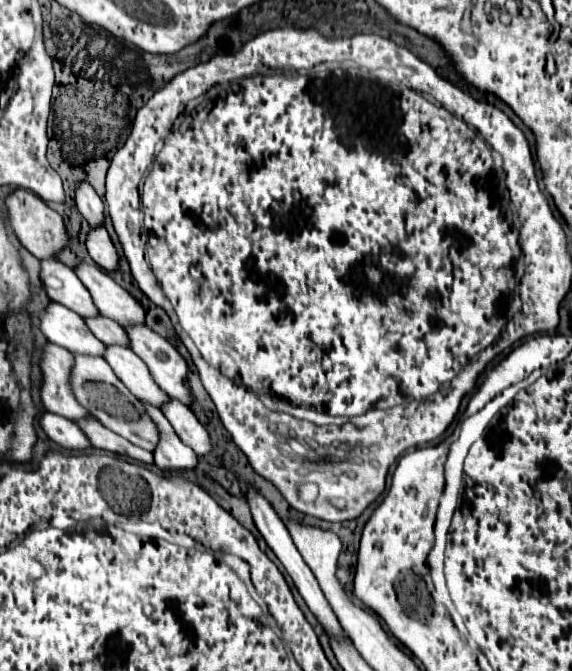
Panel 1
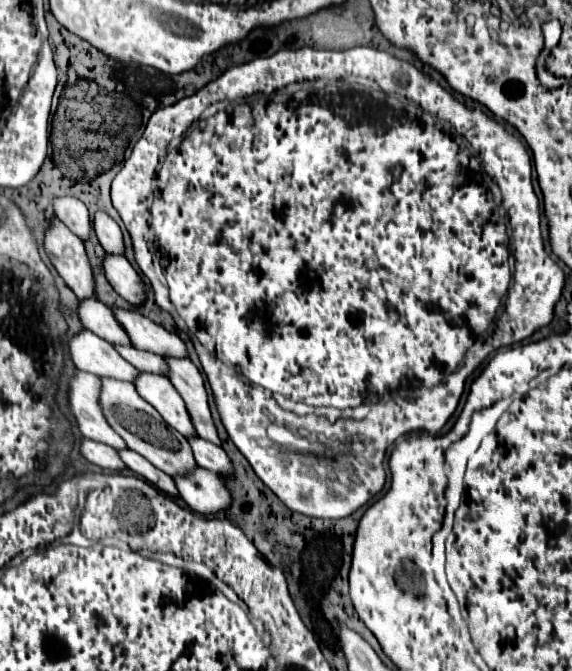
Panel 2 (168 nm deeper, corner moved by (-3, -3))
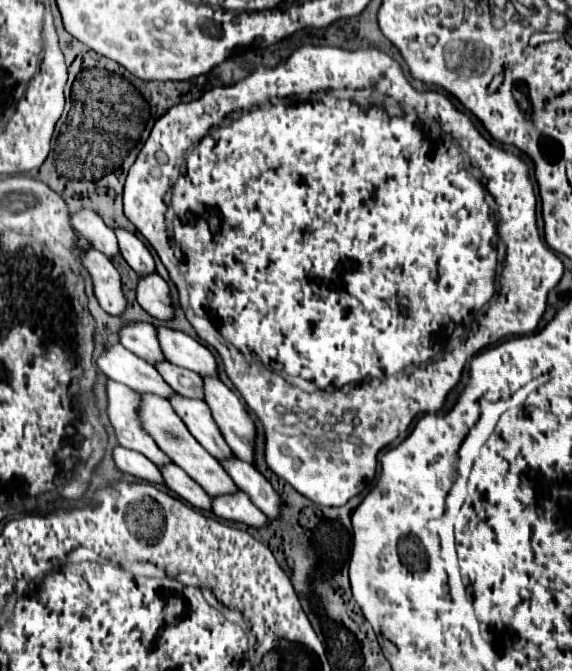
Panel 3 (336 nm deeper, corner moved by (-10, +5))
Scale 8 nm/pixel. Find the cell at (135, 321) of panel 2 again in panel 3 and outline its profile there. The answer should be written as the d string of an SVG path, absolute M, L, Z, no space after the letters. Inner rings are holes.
M157 327L159 331L159 343L161 349L167 357L167 361L171 361L173 365L179 365L183 369L195 371L201 377L217 377L219 369L217 369L217 361L215 355L203 347L199 341L195 341L193 337L169 329L169 327Z

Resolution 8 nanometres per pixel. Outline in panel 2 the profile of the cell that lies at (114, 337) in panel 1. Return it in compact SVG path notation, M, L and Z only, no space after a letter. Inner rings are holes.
M114 345L114 349L128 361L132 363L138 371L150 371L150 373L160 373L164 375L164 361L160 355L150 353L150 351L140 351L132 345Z

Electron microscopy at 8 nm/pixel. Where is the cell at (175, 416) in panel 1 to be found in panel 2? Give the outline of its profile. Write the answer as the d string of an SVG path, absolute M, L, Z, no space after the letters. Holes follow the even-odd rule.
M190 437L188 443L190 443L194 459L200 467L212 469L214 473L220 473L220 475L228 475L232 471L232 463L222 447L212 445L210 441L206 441L202 437Z

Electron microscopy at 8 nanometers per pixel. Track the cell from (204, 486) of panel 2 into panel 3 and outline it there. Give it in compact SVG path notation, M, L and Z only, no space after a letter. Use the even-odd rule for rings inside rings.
M237 491L235 495L227 497L213 497L213 513L221 519L243 523L255 529L263 529L269 521L267 515L261 513L243 491Z

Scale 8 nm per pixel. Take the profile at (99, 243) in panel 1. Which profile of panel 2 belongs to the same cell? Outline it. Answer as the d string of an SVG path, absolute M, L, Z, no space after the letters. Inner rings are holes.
M106 253L102 267L104 267L108 283L114 287L114 291L120 297L124 297L134 307L144 303L144 285L124 255Z

